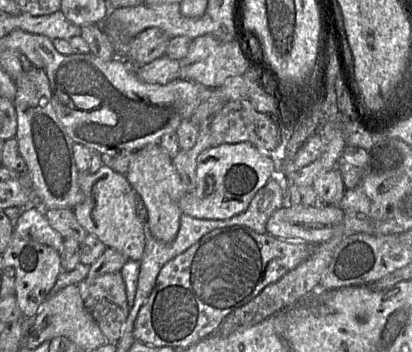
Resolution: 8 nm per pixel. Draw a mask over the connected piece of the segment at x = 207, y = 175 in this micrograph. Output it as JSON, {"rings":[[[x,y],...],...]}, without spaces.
{"rings":[[[248,142],[213,146],[198,156],[195,186],[186,191],[179,207],[185,215],[197,219],[229,219],[245,212],[256,193],[275,177],[274,154],[264,153]]]}

